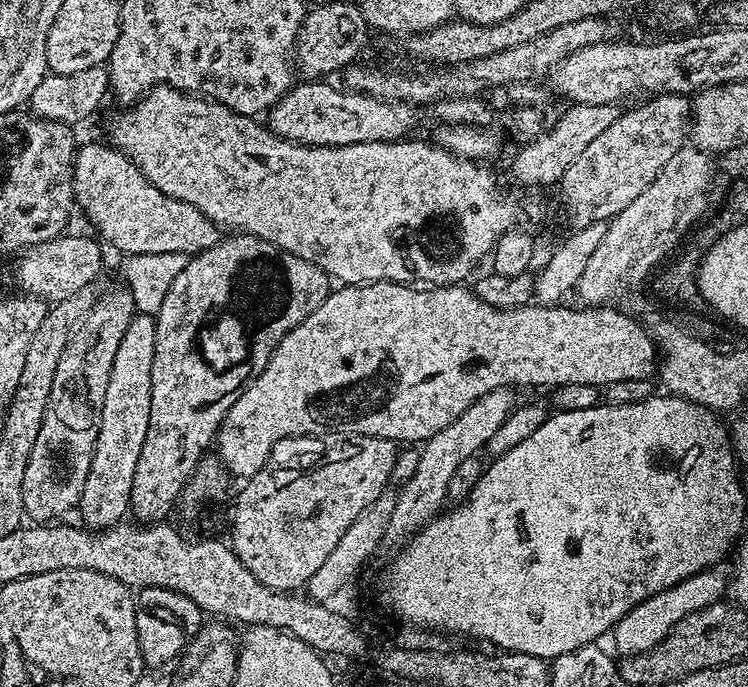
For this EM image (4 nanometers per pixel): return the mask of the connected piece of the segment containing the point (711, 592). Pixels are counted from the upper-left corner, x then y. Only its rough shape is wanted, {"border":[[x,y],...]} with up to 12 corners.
{"border":[[717,566],[631,608],[610,633],[620,654],[658,646],[730,584]]}

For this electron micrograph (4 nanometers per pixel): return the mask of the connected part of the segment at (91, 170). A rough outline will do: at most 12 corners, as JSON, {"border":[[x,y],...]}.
{"border":[[81,143],[72,190],[105,245],[191,258],[222,239],[117,148]]}

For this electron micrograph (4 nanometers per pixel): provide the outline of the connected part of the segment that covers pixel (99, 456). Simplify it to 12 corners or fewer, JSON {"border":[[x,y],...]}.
{"border":[[153,317],[114,354],[78,505],[83,527],[129,515],[150,426]]}

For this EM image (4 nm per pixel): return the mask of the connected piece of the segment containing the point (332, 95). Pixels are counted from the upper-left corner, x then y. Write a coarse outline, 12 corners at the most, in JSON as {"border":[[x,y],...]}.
{"border":[[300,82],[270,109],[309,148],[399,142],[417,105]]}

